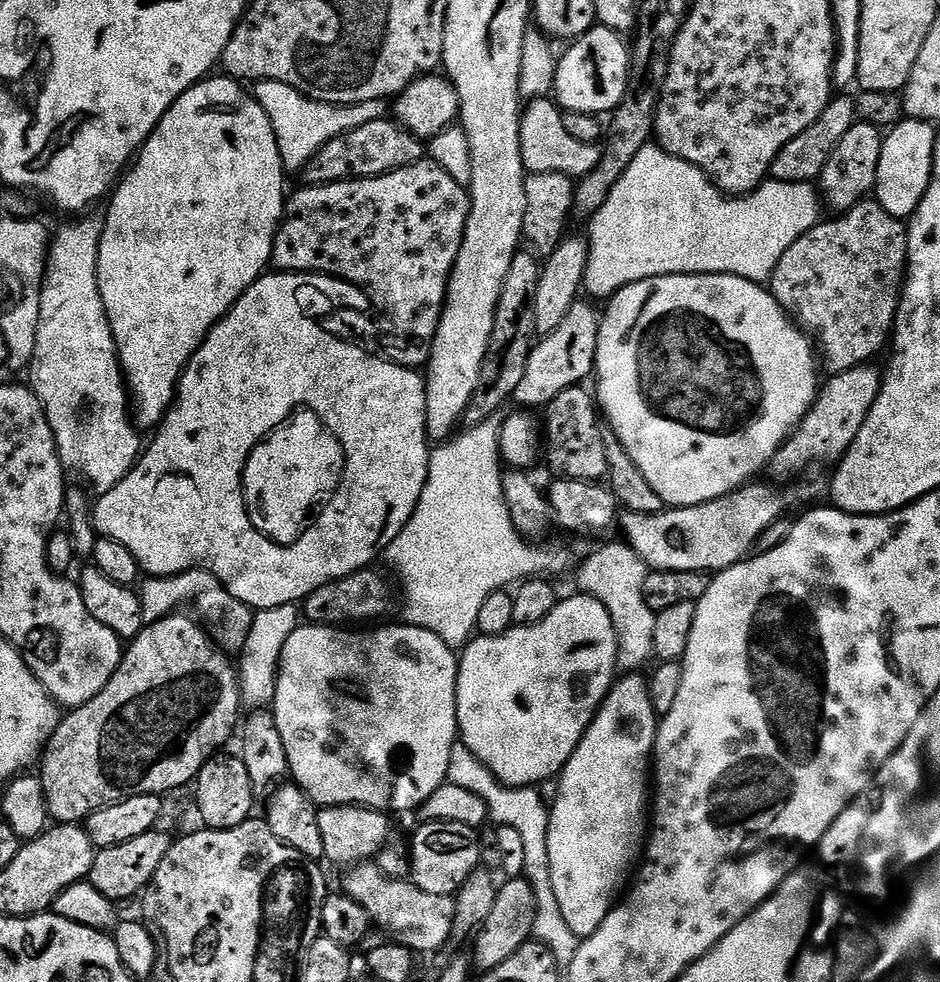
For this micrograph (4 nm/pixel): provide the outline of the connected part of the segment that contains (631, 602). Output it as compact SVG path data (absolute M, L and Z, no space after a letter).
M627 543L608 544L592 553L580 566L576 582L583 595L592 596L606 606L616 634L616 665L622 672L640 667L653 657L653 632L656 615L646 606L642 587L650 571Z

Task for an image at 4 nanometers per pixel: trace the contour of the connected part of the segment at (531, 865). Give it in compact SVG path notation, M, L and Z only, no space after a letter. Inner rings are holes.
M457 742L450 750L450 766L448 767L447 783L462 786L482 798L488 807L488 818L493 825L501 828L518 830L522 837L522 846L526 849L526 866L523 878L533 887L536 899L536 913L534 914L532 936L535 943L544 944L550 954L554 954L556 963L566 966L574 962L574 954L578 950L581 937L566 926L566 918L562 918L562 910L558 910L558 902L554 898L554 886L550 882L550 808L542 802L539 787L511 788L504 784L472 753L462 742Z

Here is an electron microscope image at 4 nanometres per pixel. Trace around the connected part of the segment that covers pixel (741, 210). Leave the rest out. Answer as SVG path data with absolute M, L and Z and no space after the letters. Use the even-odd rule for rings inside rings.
M649 142L642 150L638 151L637 157L630 162L630 166L626 167L625 172L618 178L618 182L610 190L609 196L605 198L601 208L590 216L592 225L589 226L588 232L586 231L588 265L586 266L582 288L585 293L589 292L592 296L611 298L618 290L622 290L639 280L649 280L655 276L719 274L722 276L740 276L744 280L768 282L771 281L772 271L778 266L778 262L782 262L782 254L786 254L786 250L790 250L790 246L794 246L794 242L798 242L798 238L802 238L802 234L806 234L815 226L821 219L820 212L822 213L822 201L817 189L811 183L782 184L779 182L765 182L746 196L729 198L719 188L714 187L709 182L708 176L702 174L702 170L698 170L698 166L694 166L682 158L674 158L674 154L666 154L666 150L662 150L659 144Z

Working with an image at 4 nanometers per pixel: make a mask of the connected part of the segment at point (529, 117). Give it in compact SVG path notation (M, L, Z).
M529 99L520 114L520 153L525 173L562 174L571 178L584 177L599 164L601 145L578 142L566 134L562 126L564 112L555 99Z

